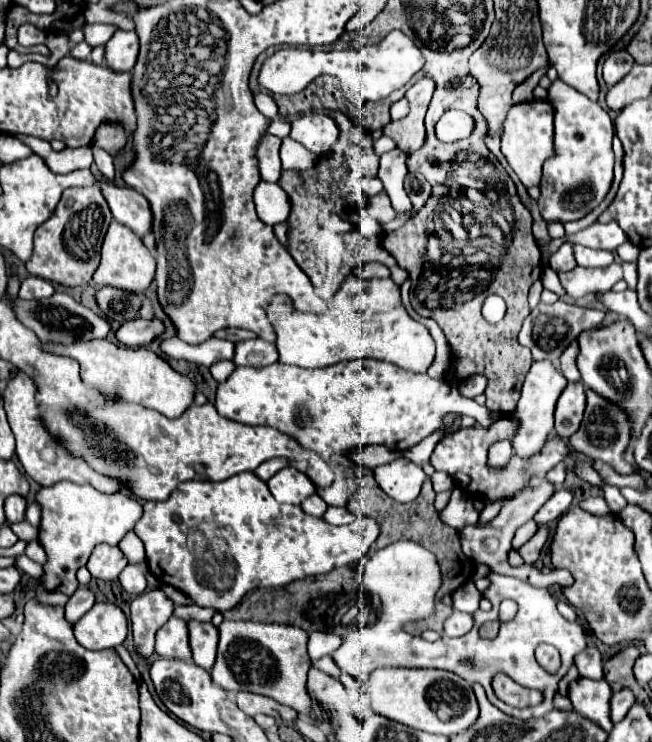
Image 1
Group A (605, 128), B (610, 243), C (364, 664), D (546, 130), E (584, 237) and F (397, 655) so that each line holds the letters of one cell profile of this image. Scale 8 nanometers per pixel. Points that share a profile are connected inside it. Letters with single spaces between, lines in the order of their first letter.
A
B E
C F
D

